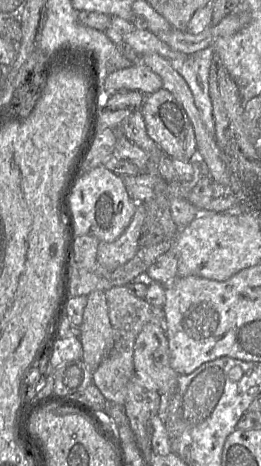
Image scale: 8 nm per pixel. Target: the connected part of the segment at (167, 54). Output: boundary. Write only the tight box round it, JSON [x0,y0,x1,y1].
[123,29,188,61]

